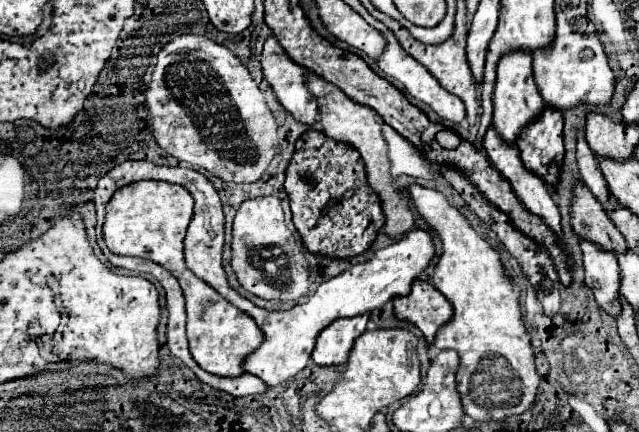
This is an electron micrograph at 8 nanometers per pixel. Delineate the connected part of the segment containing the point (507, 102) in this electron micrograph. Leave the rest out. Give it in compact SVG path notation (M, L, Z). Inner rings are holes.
M514 52L514 54L506 54L500 58L492 100L494 100L494 124L492 126L506 144L514 144L518 134L530 122L534 122L544 110L542 96L538 94L538 88L534 86L534 78L532 78L532 54Z

